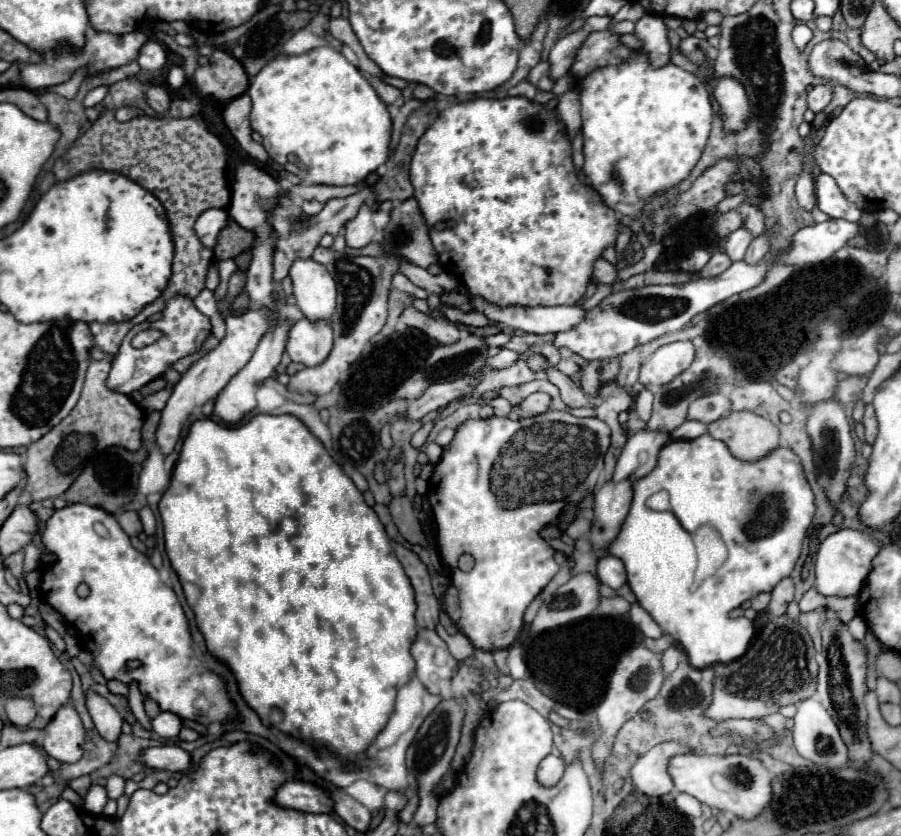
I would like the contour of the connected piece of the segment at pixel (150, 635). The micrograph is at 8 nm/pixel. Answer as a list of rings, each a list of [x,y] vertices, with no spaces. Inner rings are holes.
[[[88,504],[56,510],[42,530],[42,544],[58,556],[58,562],[42,576],[40,598],[52,604],[78,630],[82,648],[94,656],[94,664],[106,680],[116,678],[124,684],[136,680],[142,694],[148,692],[160,708],[180,718],[188,716],[188,720],[212,724],[236,716],[234,704],[218,690],[220,676],[206,670],[194,656],[188,620],[174,590],[160,582],[158,570],[150,564],[148,556],[132,548],[114,514]],[[80,582],[88,584],[88,598],[76,594]],[[130,660],[140,660],[142,666],[126,670]],[[200,694],[208,696],[208,714],[194,706]]]

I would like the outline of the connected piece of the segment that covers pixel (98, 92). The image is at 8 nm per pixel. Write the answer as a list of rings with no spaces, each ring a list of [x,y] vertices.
[[[101,86],[91,90],[84,99],[84,107],[93,107],[94,105],[100,103],[107,93],[108,87]]]

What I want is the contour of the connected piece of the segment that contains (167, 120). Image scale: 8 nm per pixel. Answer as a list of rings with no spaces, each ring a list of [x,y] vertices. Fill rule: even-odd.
[[[112,110],[102,112],[100,118],[84,132],[84,136],[80,136],[72,144],[72,148],[62,158],[56,160],[54,176],[58,182],[70,180],[88,170],[118,172],[130,178],[132,182],[140,184],[160,200],[170,224],[170,234],[174,240],[174,262],[172,262],[172,276],[168,280],[166,290],[152,304],[144,306],[144,310],[126,322],[90,324],[94,344],[108,356],[114,356],[118,352],[126,332],[145,321],[146,314],[160,312],[160,308],[164,308],[164,304],[176,294],[196,298],[198,292],[204,288],[206,272],[214,252],[200,244],[198,236],[194,234],[194,222],[202,212],[210,208],[222,208],[222,210],[228,208],[230,186],[228,186],[226,166],[228,166],[226,148],[212,132],[208,132],[202,118],[176,120],[170,116],[164,118],[136,116],[128,122],[118,122]]]

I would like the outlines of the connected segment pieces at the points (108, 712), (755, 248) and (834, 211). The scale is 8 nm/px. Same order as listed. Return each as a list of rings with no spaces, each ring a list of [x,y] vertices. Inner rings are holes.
[[[92,690],[86,692],[86,706],[88,706],[88,712],[94,720],[98,734],[108,742],[116,742],[120,738],[120,732],[122,732],[120,728],[124,722],[122,716],[118,714],[118,710]]]
[[[760,236],[760,238],[754,238],[746,250],[746,256],[744,256],[744,262],[748,264],[758,264],[768,252],[768,236]]]
[[[818,174],[814,178],[816,186],[816,198],[818,208],[826,212],[832,218],[844,218],[844,220],[860,220],[862,212],[848,200],[844,200],[844,194],[840,192],[836,180],[828,174]]]

